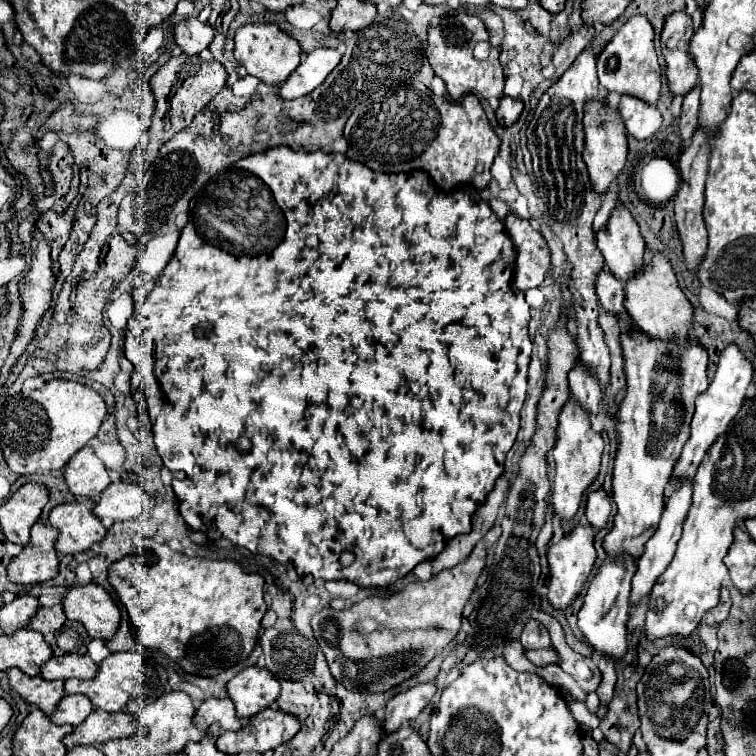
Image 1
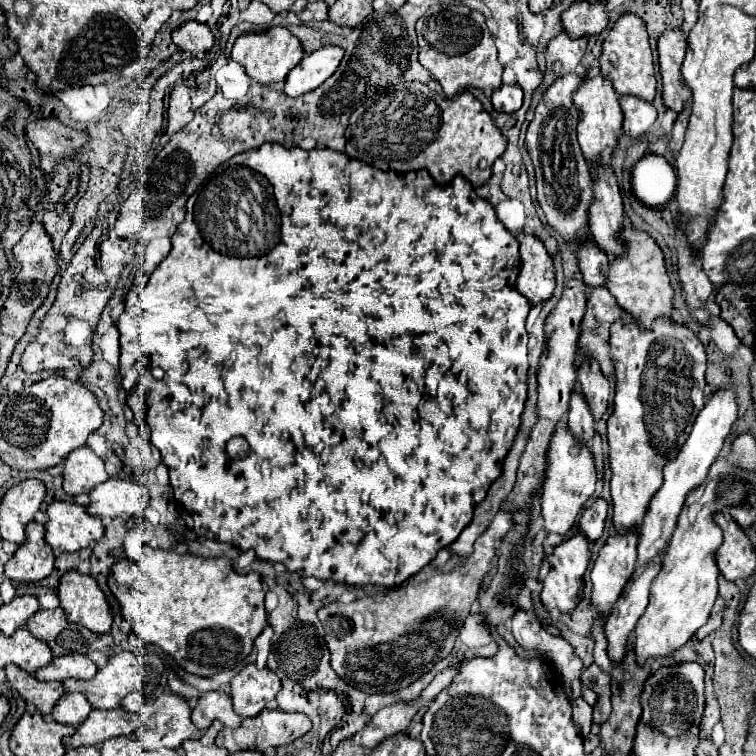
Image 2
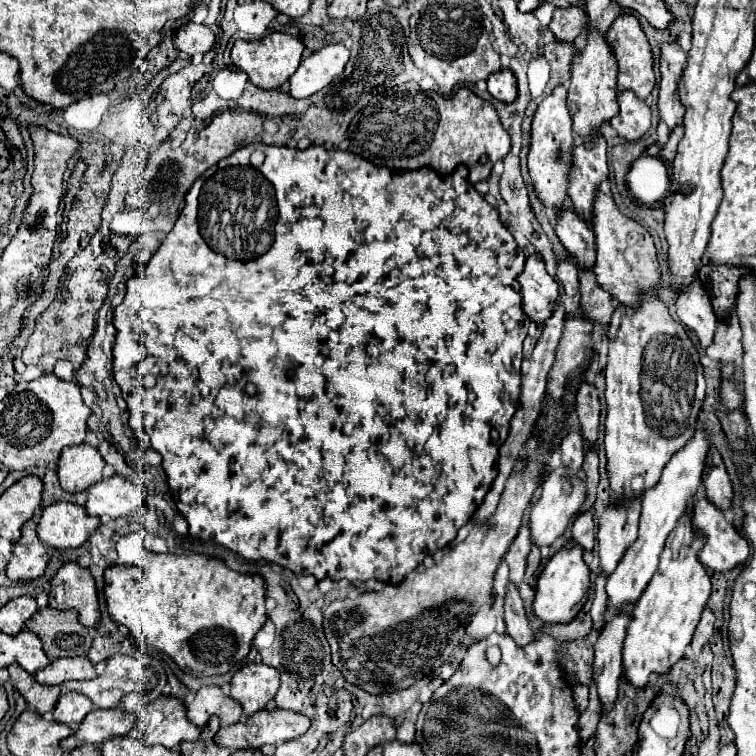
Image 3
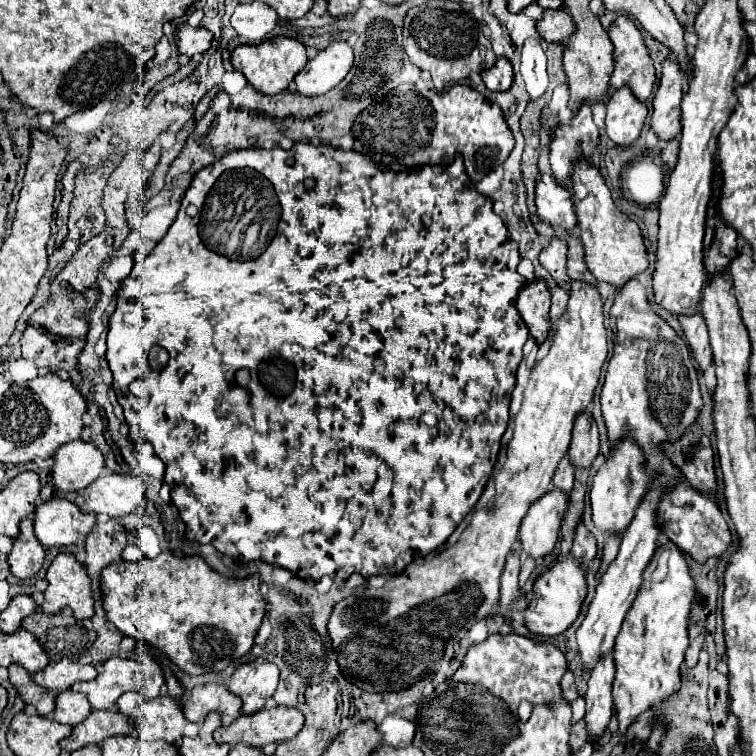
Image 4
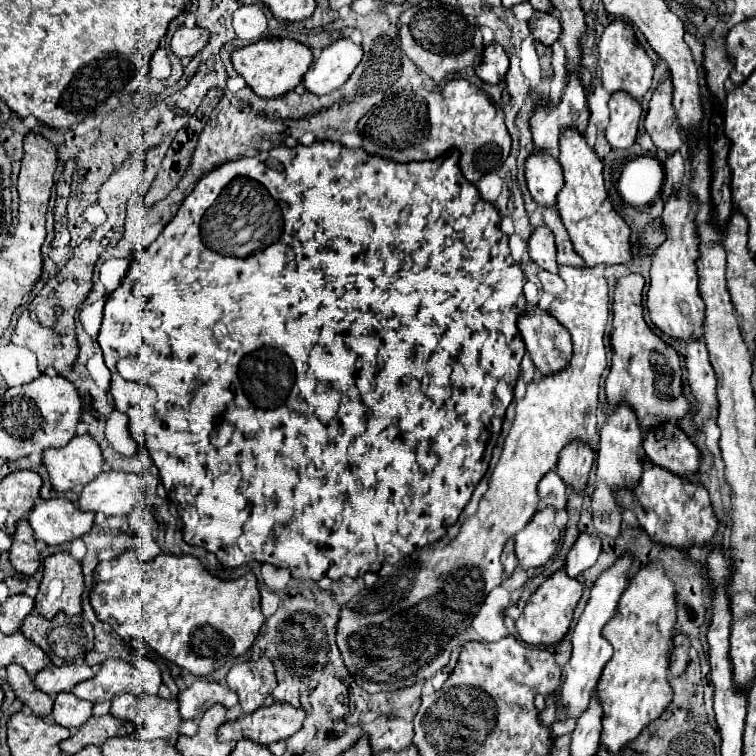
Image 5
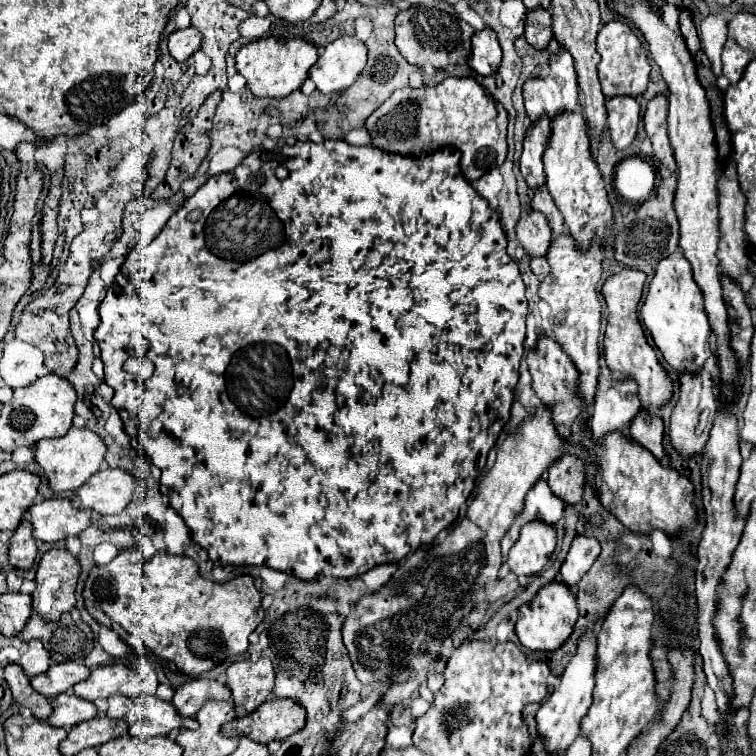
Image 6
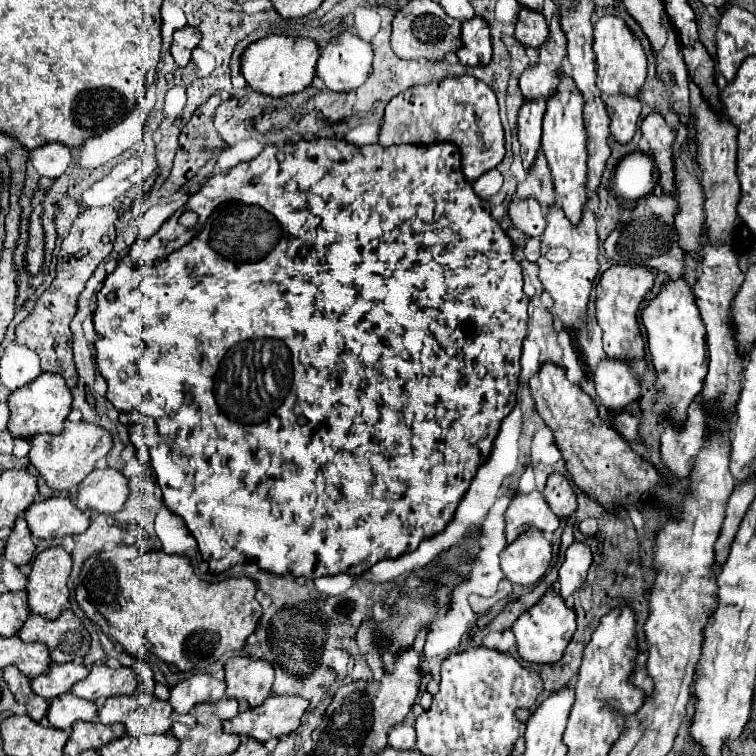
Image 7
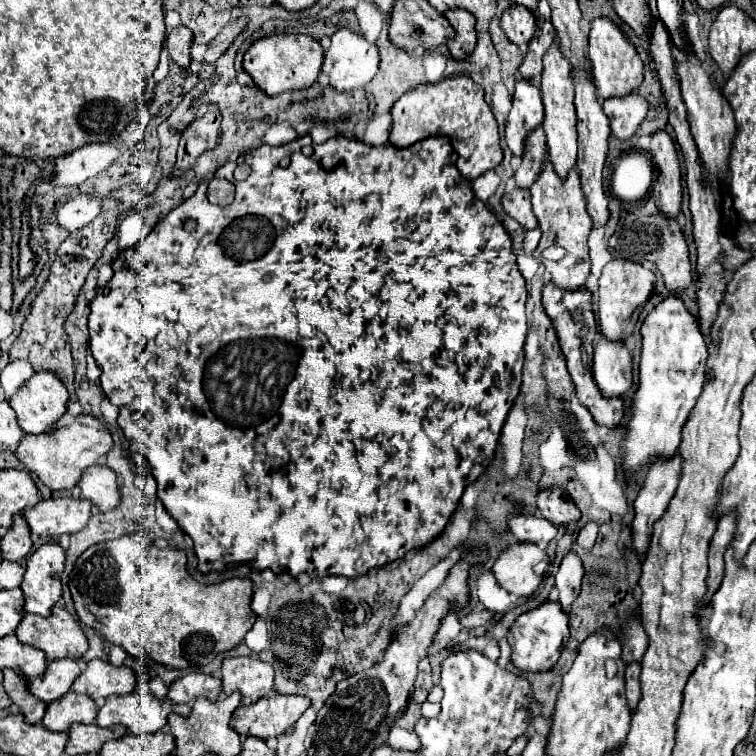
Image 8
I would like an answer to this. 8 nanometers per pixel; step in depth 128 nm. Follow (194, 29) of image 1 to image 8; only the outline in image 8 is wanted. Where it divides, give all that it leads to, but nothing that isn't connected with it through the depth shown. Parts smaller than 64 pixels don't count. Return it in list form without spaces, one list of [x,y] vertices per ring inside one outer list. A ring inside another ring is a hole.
[[[184,26],[174,28],[166,36],[166,50],[168,50],[170,58],[182,68],[188,68],[188,64],[190,64],[190,44],[192,44],[192,32]]]

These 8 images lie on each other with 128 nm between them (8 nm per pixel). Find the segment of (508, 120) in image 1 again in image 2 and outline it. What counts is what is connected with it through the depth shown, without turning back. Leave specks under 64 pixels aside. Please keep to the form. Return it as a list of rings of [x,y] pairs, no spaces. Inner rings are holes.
[[[432,4],[416,22],[416,34],[418,62],[440,82],[446,96],[456,96],[466,86],[474,86],[494,90],[492,104],[498,112],[516,112],[522,106],[522,88],[518,84],[502,84],[502,64],[496,58],[494,38],[480,12],[464,4]]]

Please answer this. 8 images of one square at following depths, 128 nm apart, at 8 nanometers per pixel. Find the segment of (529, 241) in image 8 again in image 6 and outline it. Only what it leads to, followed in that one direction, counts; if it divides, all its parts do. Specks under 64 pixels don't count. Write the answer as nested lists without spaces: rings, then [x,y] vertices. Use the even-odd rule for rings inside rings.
[[[540,256],[540,258],[530,258],[530,268],[532,268],[532,272],[540,278],[540,276],[548,276],[548,272],[550,272],[550,266],[548,266],[548,262],[546,262],[546,258],[544,256]]]

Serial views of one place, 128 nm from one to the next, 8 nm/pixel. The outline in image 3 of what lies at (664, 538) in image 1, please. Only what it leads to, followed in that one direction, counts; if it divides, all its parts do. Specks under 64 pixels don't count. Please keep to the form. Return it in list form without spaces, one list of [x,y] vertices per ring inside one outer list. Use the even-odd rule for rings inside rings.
[[[630,610],[624,616],[616,616],[604,632],[600,632],[598,642],[594,644],[594,662],[592,662],[592,680],[598,688],[598,698],[602,712],[610,712],[616,702],[618,684],[620,684],[620,640],[624,640],[624,624],[628,624]]]

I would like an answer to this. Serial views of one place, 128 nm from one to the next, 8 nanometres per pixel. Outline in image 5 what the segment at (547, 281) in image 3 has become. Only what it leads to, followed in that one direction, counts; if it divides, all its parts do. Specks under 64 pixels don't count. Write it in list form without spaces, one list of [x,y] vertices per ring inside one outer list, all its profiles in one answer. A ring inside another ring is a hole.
[[[530,306],[518,320],[520,334],[526,344],[530,360],[542,376],[564,370],[572,358],[572,342],[568,332],[548,312],[538,306]]]

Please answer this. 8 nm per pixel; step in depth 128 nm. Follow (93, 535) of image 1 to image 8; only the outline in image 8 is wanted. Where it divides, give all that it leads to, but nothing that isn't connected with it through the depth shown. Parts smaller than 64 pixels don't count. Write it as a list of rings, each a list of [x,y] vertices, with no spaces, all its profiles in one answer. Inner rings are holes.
[[[48,498],[24,510],[30,530],[38,536],[80,532],[90,520],[90,502],[78,498]]]

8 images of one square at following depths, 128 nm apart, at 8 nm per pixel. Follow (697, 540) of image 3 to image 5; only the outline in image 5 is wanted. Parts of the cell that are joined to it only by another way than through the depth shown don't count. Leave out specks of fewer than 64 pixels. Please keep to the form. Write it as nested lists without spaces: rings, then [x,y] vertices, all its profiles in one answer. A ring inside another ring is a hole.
[[[660,564],[640,568],[628,582],[614,618],[602,630],[602,636],[614,648],[614,654],[604,666],[596,686],[596,698],[604,712],[600,746],[610,754],[618,754],[622,746],[632,742],[672,700],[672,688],[668,684],[668,654],[672,652],[674,622],[674,584],[664,576]]]

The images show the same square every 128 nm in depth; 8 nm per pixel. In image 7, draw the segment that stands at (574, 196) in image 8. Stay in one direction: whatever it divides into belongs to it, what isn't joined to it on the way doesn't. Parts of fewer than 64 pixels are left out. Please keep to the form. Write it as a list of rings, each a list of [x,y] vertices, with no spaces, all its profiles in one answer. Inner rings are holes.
[[[552,204],[548,208],[546,214],[546,230],[542,232],[542,254],[548,252],[548,248],[556,248],[556,246],[564,246],[570,250],[570,258],[566,262],[554,264],[548,262],[546,258],[538,260],[540,266],[540,282],[544,286],[546,292],[552,294],[554,306],[550,308],[550,312],[554,316],[560,318],[562,326],[568,328],[568,324],[576,324],[576,322],[584,322],[586,320],[586,306],[588,306],[588,298],[590,298],[590,290],[592,290],[592,282],[598,274],[598,236],[596,236],[596,218],[592,214],[592,210],[586,206],[582,210],[582,218],[578,224],[572,224],[564,210],[560,208],[560,204]]]

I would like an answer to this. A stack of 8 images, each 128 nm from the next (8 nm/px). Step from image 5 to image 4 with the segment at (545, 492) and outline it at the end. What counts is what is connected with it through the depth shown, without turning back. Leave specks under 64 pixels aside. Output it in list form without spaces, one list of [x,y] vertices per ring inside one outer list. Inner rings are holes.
[[[564,458],[564,460],[560,460],[560,464],[554,470],[552,486],[562,490],[564,494],[568,494],[572,490],[572,484],[574,484],[574,468],[572,468],[572,464],[568,464],[568,458]],[[556,490],[544,494],[536,504],[532,504],[520,526],[522,550],[530,558],[542,558],[554,550],[566,508],[568,496]]]

